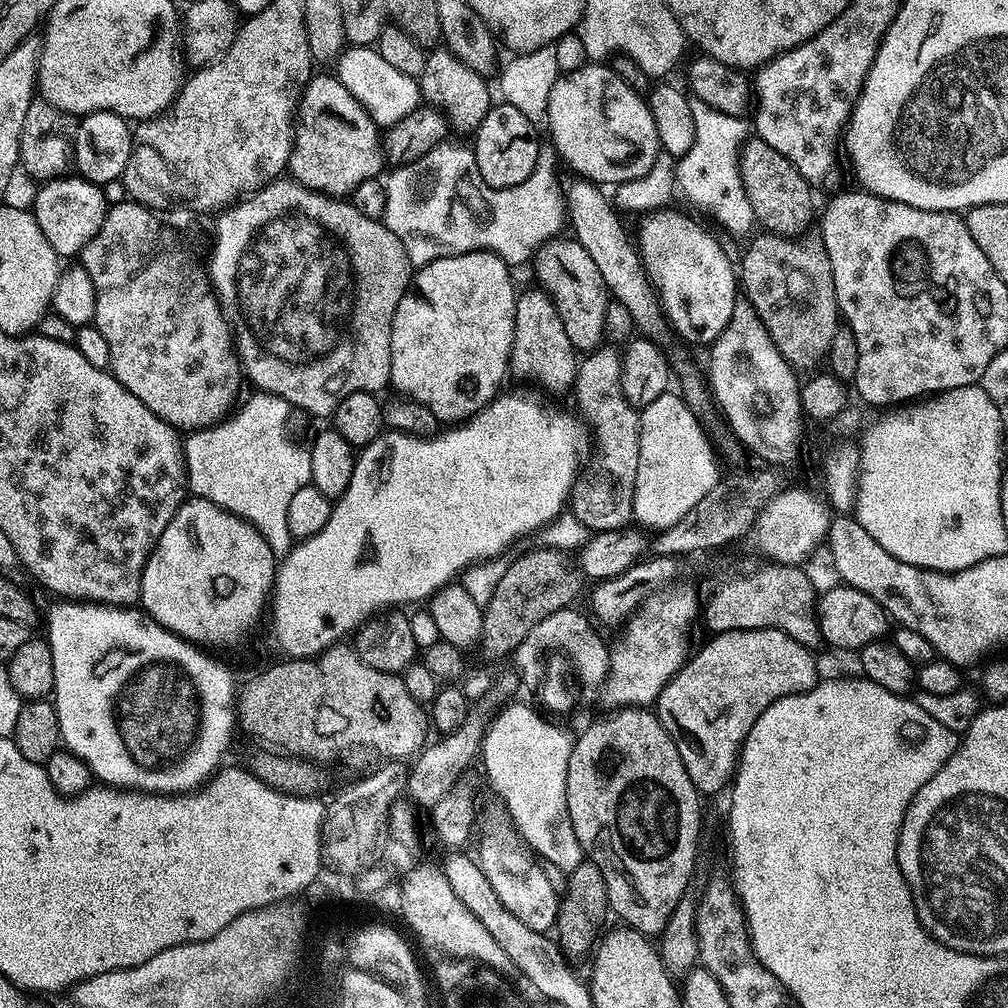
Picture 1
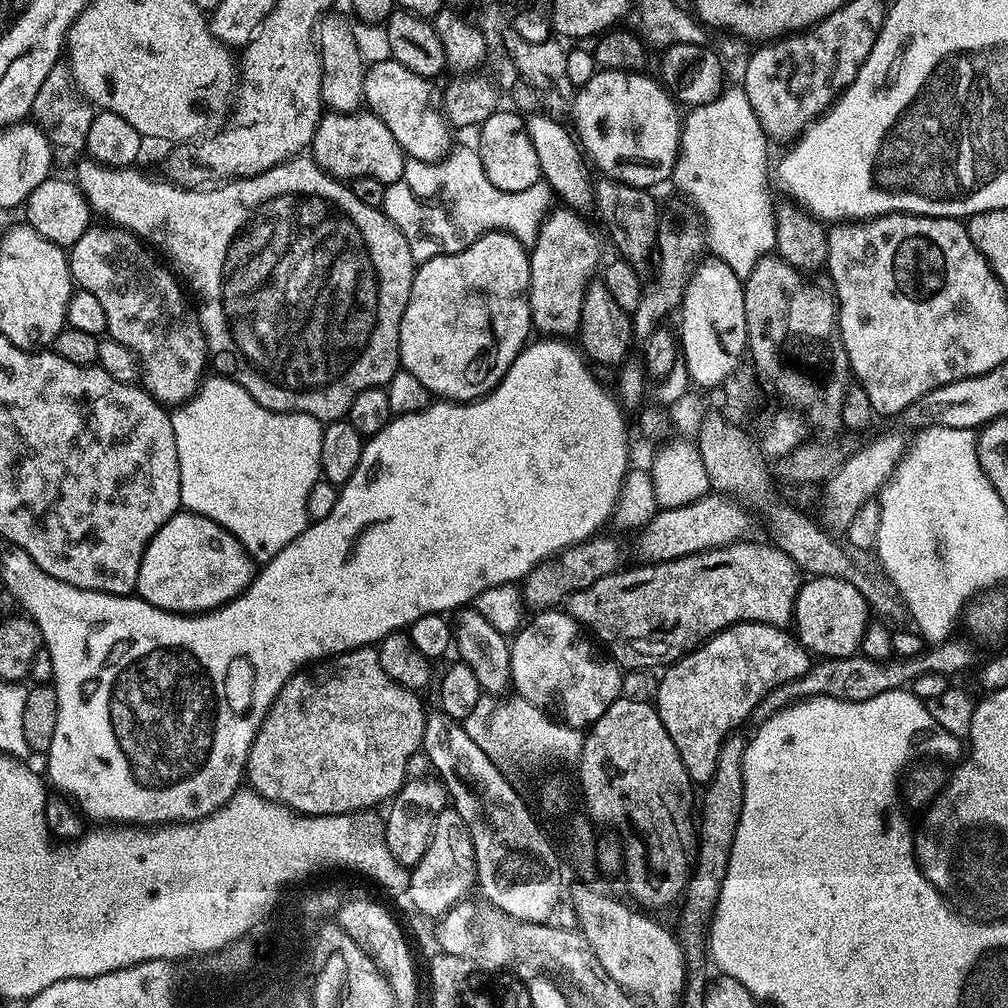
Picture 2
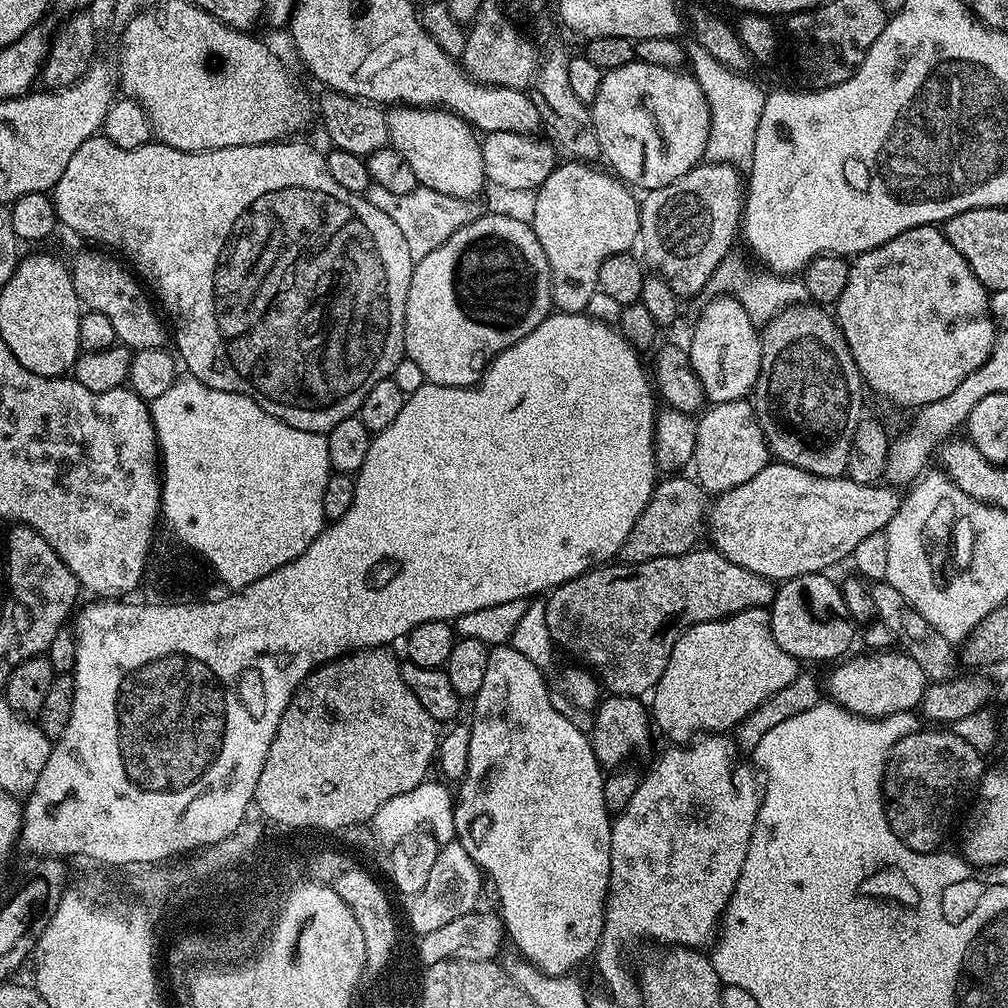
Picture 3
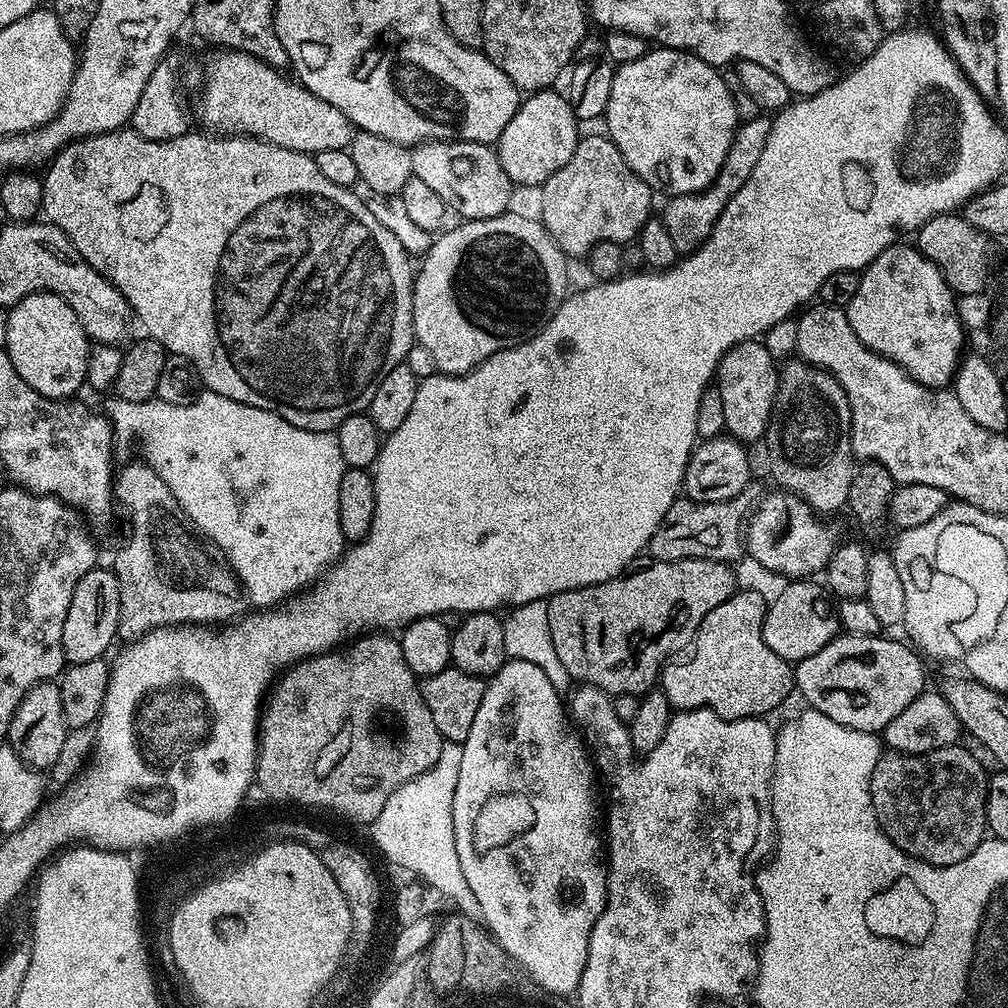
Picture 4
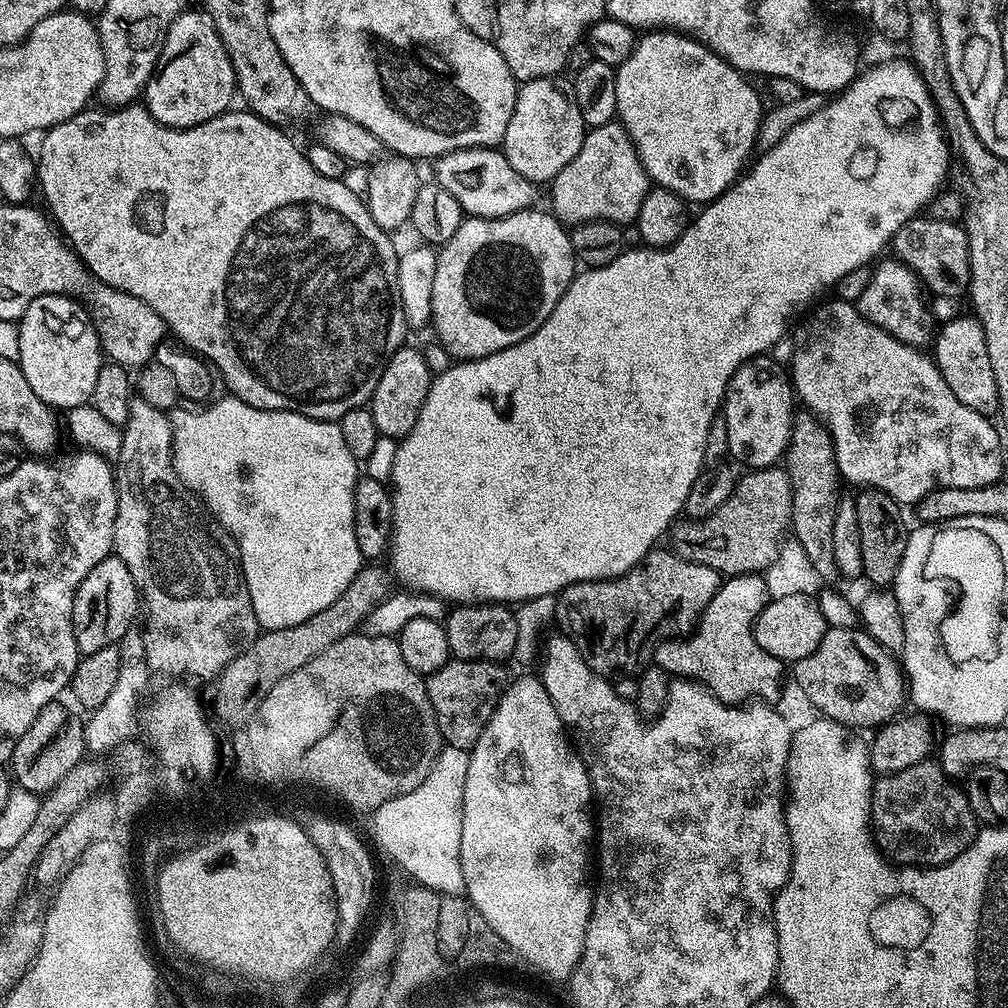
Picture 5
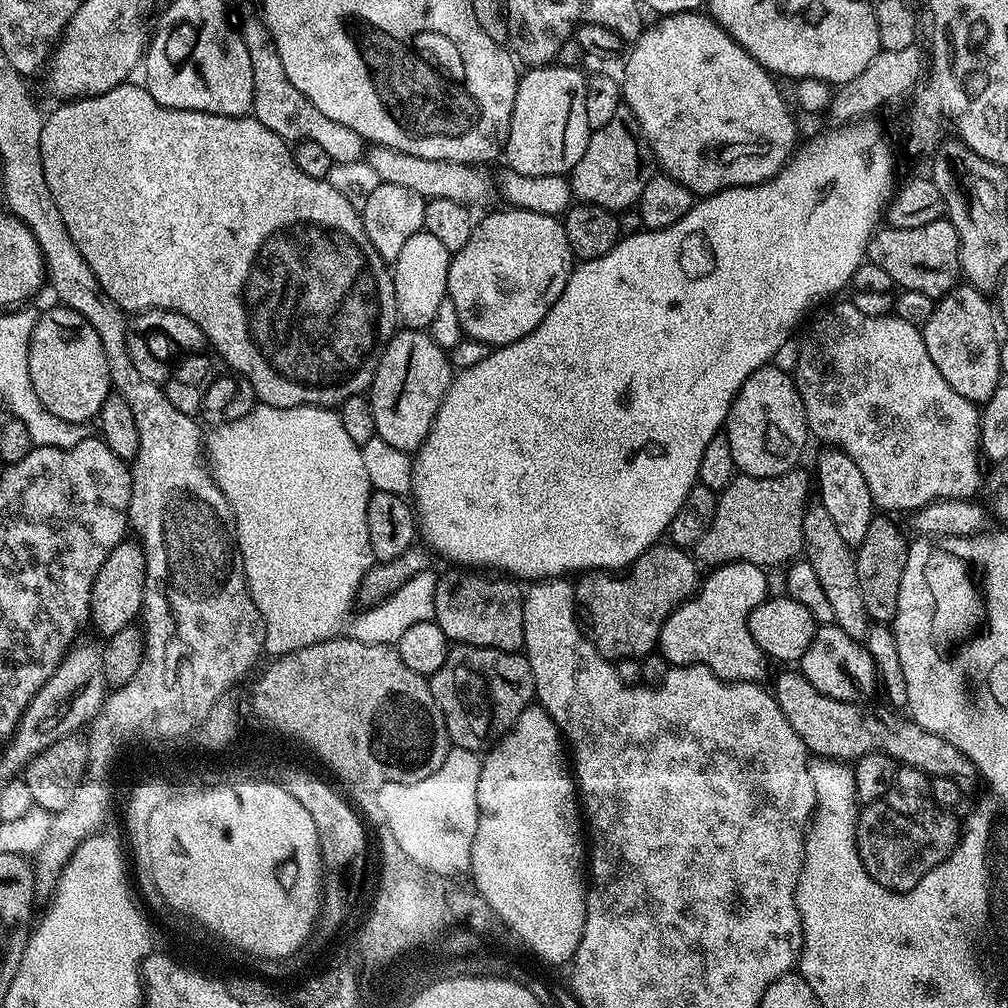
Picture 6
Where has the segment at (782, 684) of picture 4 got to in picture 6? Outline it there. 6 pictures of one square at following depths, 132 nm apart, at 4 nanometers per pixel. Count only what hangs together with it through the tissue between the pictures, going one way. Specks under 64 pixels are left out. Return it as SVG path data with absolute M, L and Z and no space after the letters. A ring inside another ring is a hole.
M736 560L732 564L722 564L711 569L708 577L699 581L695 593L683 604L675 608L666 618L660 631L658 652L668 660L669 665L700 664L709 668L720 680L733 682L760 682L768 672L769 661L764 652L754 642L750 634L748 619L758 605L769 599L768 576L763 567L750 562Z

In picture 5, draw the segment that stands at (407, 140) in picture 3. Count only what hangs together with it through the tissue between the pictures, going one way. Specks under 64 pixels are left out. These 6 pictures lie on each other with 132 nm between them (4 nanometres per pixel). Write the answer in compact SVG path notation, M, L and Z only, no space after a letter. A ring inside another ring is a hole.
M499 147L463 148L435 157L435 183L444 188L464 207L469 217L480 216L483 220L496 220L533 207L537 202L538 185L530 178L522 178L504 156Z

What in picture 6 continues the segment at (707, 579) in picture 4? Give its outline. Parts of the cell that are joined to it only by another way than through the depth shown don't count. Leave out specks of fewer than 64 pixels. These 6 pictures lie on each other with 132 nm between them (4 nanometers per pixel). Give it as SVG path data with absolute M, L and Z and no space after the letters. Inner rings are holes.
M657 542L628 565L625 572L585 571L581 575L584 577L574 584L576 607L596 649L613 662L643 658L651 653L657 647L668 615L695 593L698 587L696 567L697 561L685 549L671 542Z

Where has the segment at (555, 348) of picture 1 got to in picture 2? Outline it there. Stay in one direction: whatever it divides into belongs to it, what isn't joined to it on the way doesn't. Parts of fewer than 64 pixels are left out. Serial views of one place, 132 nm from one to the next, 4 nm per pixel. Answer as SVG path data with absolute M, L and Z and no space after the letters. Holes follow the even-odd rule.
M556 206L544 217L538 238L530 245L530 282L528 283L528 301L532 311L532 326L537 333L547 334L552 338L572 338L580 331L582 322L584 299L589 285L593 283L598 269L601 267L600 240L596 232L583 220L579 211L568 206Z

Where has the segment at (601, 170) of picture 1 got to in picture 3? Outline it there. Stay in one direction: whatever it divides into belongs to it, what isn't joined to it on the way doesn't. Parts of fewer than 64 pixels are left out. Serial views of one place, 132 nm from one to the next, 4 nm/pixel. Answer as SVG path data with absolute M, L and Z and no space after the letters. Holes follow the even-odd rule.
M634 59L618 70L604 73L602 86L590 105L594 130L607 167L625 184L636 190L670 186L705 159L710 134L710 110L695 76L680 68L654 66Z

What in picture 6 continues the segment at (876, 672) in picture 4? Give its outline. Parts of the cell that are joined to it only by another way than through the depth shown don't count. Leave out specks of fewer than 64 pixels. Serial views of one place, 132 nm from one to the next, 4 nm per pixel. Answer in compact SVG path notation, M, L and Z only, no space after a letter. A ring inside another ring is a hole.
M833 624L817 627L811 646L798 661L798 668L819 693L840 701L857 701L861 697L860 692L876 682L873 660L867 647Z

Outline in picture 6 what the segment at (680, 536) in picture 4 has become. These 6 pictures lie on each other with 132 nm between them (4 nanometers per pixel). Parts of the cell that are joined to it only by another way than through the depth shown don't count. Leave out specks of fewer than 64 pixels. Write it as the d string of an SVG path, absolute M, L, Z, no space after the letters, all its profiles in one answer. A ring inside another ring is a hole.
M797 466L791 472L770 478L743 474L735 476L730 486L726 486L723 492L719 493L714 510L714 522L710 522L710 530L706 530L706 534L702 534L702 538L696 543L695 559L700 562L705 560L708 566L732 564L736 560L761 566L769 566L768 564L784 566L795 561L804 550L804 517L810 511L808 505L810 476L802 469L803 467Z

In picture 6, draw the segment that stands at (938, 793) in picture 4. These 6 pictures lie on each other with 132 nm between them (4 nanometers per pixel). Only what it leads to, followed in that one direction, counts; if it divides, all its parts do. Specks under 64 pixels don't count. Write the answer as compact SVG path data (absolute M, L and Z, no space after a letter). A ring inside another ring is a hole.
M897 767L890 790L886 790L886 794L882 794L882 798L878 798L873 804L863 805L859 809L856 849L862 858L866 874L870 874L870 878L874 878L874 882L878 882L878 886L882 886L885 892L902 893L914 890L914 886L918 886L918 882L922 882L922 878L926 878L926 874L930 874L934 866L941 864L960 843L962 824L960 828L959 822L950 813L943 812L936 805L936 800L932 797L932 788L928 783L930 777L927 772Z

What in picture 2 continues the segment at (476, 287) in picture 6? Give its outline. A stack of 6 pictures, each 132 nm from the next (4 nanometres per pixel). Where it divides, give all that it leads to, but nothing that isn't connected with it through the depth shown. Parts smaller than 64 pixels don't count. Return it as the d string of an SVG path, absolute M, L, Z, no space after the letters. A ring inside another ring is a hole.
M486 232L483 236L479 236L470 246L466 246L466 250L455 252L449 256L435 256L429 260L423 261L417 267L412 285L410 286L410 298L406 310L402 314L402 326L400 327L400 367L410 374L414 374L426 390L433 397L443 398L448 402L471 402L481 399L488 395L493 388L499 384L500 379L506 374L506 370L510 370L510 366L514 362L514 358L518 358L518 354L529 343L530 337L533 335L532 311L530 310L530 302L528 301L528 283L530 282L530 262L528 257L529 249L525 245L519 244L509 232Z

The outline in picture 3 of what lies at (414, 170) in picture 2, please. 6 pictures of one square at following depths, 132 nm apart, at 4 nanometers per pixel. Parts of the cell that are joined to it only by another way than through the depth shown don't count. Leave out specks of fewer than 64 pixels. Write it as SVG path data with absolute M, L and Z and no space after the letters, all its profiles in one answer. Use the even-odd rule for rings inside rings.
M373 184L366 195L371 204L378 206L378 210L387 214L398 225L398 230L402 230L402 238L406 238L406 246L410 246L410 258L413 262L426 258L430 250L442 246L446 238L450 238L450 234L475 220L478 215L478 209L472 200L454 198L450 194L442 194L423 186L418 186L410 194L390 194L390 190Z

